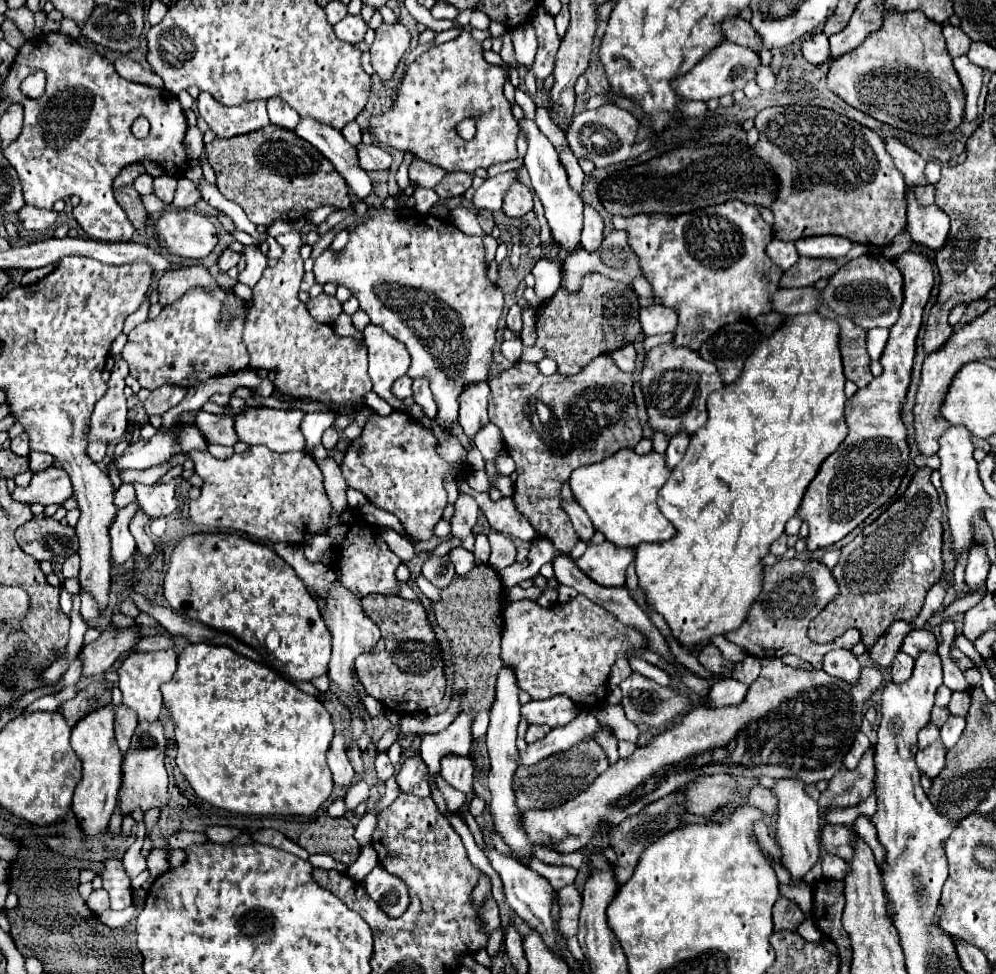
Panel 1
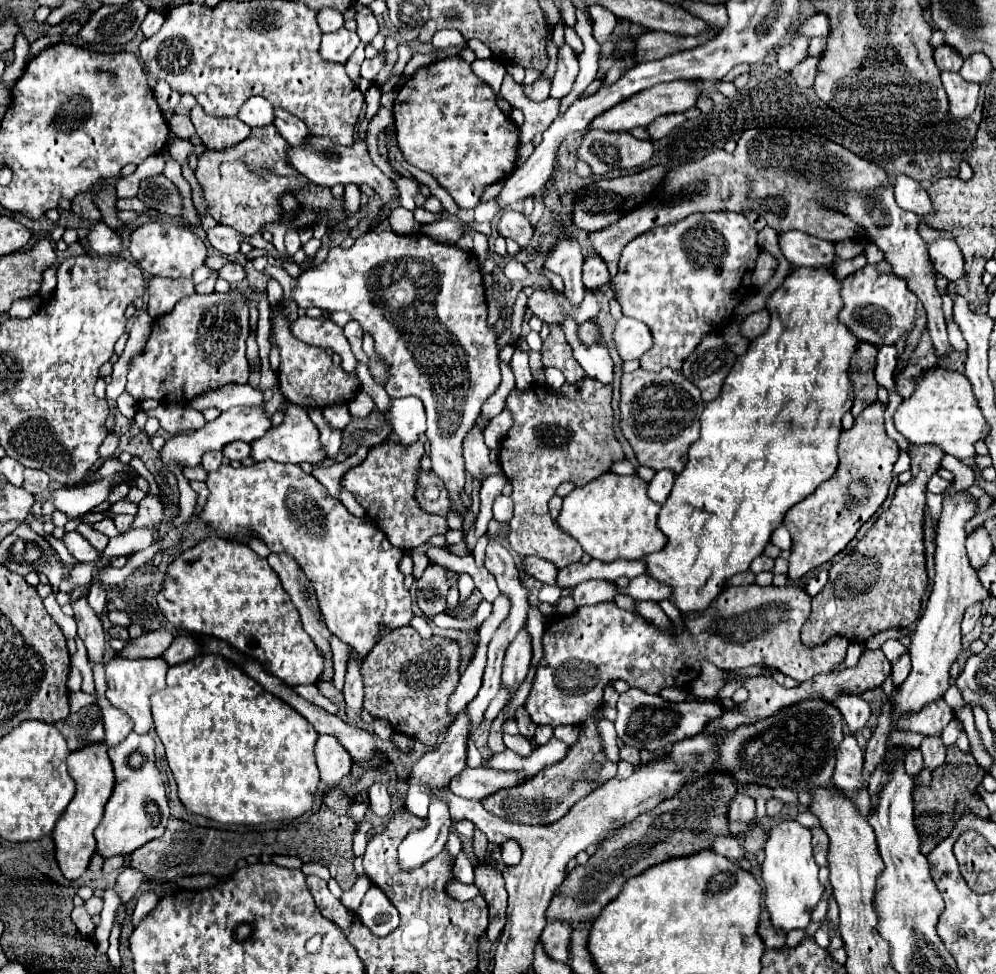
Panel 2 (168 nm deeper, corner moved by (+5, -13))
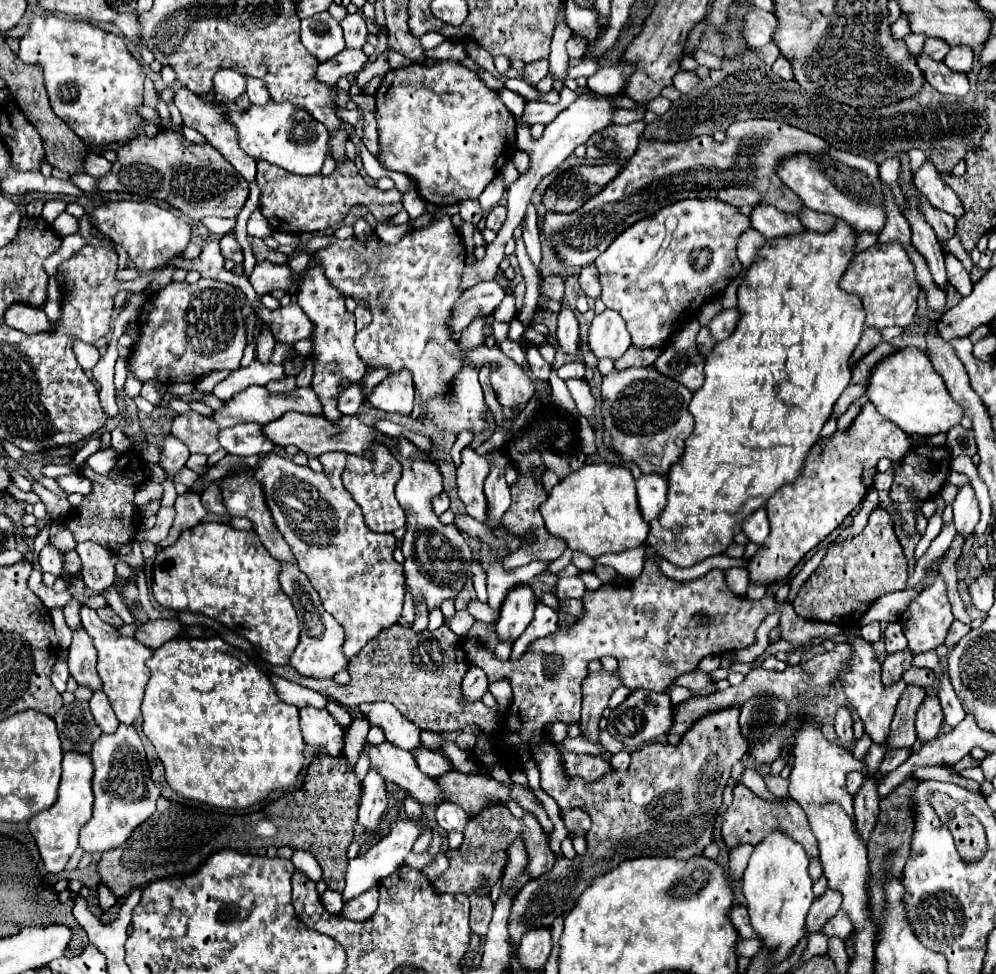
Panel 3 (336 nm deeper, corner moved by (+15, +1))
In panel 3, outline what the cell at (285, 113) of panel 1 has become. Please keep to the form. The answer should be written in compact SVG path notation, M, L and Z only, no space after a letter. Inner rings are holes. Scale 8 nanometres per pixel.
M232 70L218 72L214 76L214 92L220 102L236 102L246 92L246 78Z

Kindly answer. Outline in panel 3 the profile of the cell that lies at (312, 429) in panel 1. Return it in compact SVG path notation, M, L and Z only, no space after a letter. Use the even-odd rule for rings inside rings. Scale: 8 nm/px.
M352 384L350 388L346 388L338 394L338 410L342 414L358 414L358 408L362 402L364 402L364 396L362 396L358 384Z

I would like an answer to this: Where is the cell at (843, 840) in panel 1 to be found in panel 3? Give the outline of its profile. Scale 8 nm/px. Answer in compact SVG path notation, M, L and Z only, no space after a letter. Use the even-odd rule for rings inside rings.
M736 784L736 788L734 788L734 800L732 800L730 808L724 812L724 824L726 826L732 826L732 828L742 826L742 844L746 844L746 842L758 844L764 836L768 836L768 832L782 830L788 836L792 836L796 842L800 842L806 848L808 856L818 856L816 838L810 832L810 824L806 820L806 814L804 814L804 810L792 798L782 800L782 804L770 804L770 802L760 800L744 784Z

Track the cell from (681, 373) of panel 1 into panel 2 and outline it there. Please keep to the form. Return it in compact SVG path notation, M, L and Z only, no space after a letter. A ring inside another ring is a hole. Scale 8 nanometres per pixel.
M638 368L632 374L622 374L620 382L620 428L628 444L634 448L638 464L656 470L672 470L680 474L688 460L690 444L700 436L700 414L704 410L704 402L700 390L688 382L680 372L672 368L664 368L660 372L646 372Z

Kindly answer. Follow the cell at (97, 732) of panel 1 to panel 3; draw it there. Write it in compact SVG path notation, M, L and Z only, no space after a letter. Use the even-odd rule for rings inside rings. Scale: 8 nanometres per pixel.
M64 752L62 760L62 780L58 788L58 800L48 810L36 814L30 820L30 832L38 844L40 856L44 860L44 868L52 874L58 874L64 870L66 862L78 848L78 832L82 824L86 824L92 816L92 776L94 776L94 764L88 754L80 752Z

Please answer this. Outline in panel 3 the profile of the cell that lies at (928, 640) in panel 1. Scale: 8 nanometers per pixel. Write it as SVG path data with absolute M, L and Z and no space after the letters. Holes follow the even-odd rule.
M872 622L872 624L866 624L862 626L862 638L868 640L868 642L878 642L882 638L882 630L880 630L880 624L878 622Z

